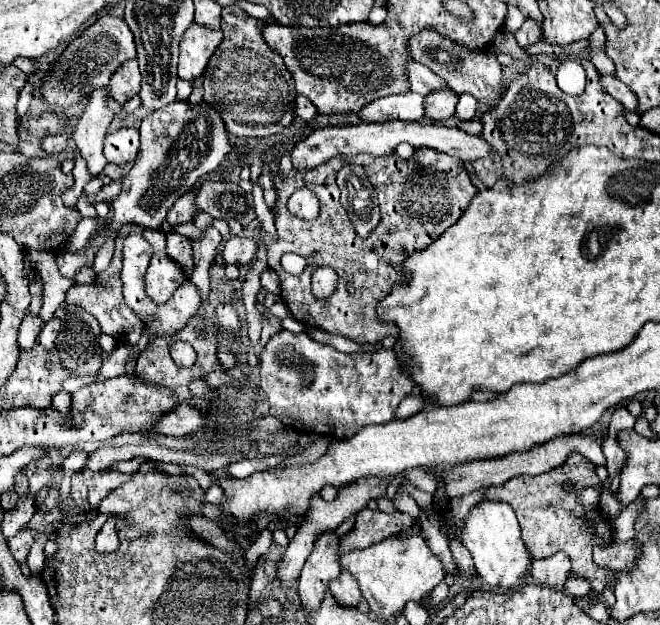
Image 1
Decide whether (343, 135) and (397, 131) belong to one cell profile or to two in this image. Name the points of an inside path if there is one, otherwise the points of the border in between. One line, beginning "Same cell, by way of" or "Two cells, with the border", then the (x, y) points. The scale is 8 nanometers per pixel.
Same cell, by way of (371, 139)

